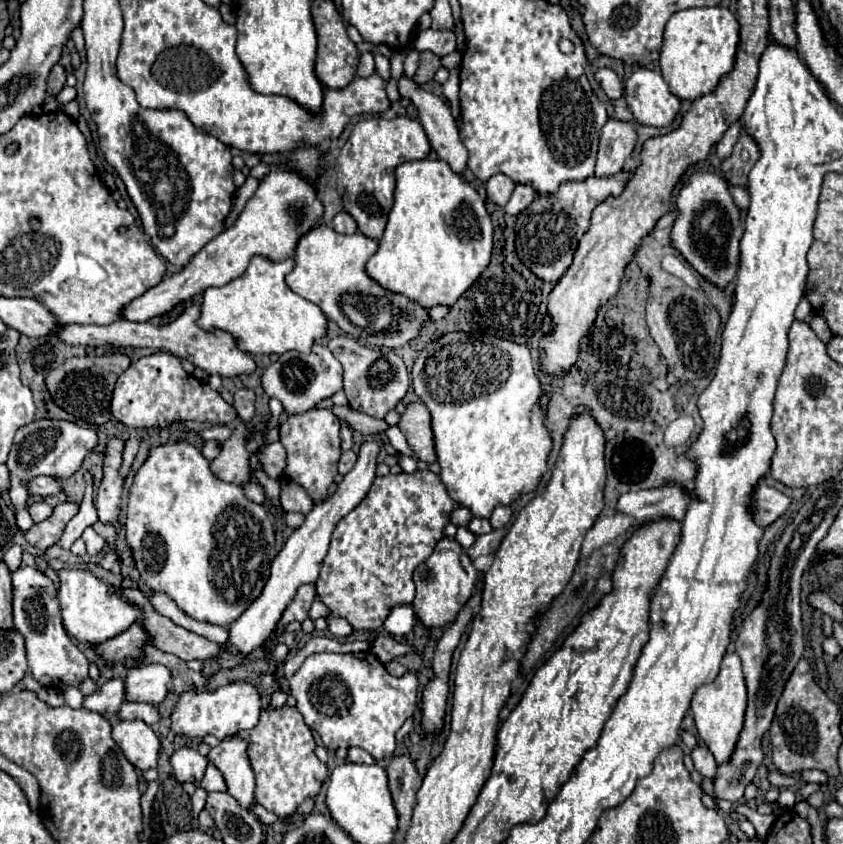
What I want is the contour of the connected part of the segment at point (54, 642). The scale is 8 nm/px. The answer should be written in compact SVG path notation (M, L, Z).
M24 566L12 572L14 586L14 630L24 636L26 656L32 676L44 684L58 690L66 690L68 686L78 686L84 678L88 678L88 658L74 646L70 636L66 634L58 608L58 590L56 584L40 572L36 566Z

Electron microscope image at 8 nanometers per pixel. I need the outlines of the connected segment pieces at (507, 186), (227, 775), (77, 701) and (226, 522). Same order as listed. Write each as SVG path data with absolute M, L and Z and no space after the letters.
M494 174L488 182L486 182L486 196L488 200L492 200L498 206L506 206L512 190L514 190L514 182L506 176L506 174Z
M238 736L224 738L210 750L210 762L222 772L228 794L232 794L242 808L250 808L254 802L254 772L246 756L248 744Z
M69 687L64 693L65 704L74 709L82 708L84 696L76 687Z
M188 442L164 444L164 446L158 446L158 448L152 448L148 460L144 462L144 466L134 476L134 484L132 484L132 490L130 490L128 518L126 518L124 530L126 530L126 540L128 540L130 548L132 548L132 558L136 562L136 570L140 572L140 580L150 590L168 594L178 604L178 608L182 612L186 612L190 618L210 622L210 624L218 624L218 626L232 624L260 596L260 592L262 592L262 588L264 588L264 584L268 582L268 576L270 576L270 564L276 558L274 524L272 524L272 516L266 512L266 508L260 506L260 504L254 504L252 500L248 500L240 486L228 484L228 482L222 482L220 478L216 478L210 472L210 460L206 460L202 456L202 452L198 448L194 448L192 444L188 444Z

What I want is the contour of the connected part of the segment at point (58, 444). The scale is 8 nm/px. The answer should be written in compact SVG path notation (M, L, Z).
M34 420L18 428L6 466L10 470L10 500L16 508L16 520L20 528L26 530L32 526L32 518L24 510L28 498L28 486L24 486L26 480L32 480L36 476L52 476L62 480L70 478L82 466L82 460L96 444L98 444L98 434L94 430L80 428L78 424L64 420Z

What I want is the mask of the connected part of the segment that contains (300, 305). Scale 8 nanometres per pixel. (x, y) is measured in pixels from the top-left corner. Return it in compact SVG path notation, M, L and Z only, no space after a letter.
M252 258L246 272L238 278L234 278L232 282L228 282L226 286L220 288L208 288L204 292L204 302L202 302L202 316L198 320L198 324L204 330L212 330L212 328L222 328L228 330L236 340L238 346L248 352L248 354L284 354L288 350L298 350L298 352L308 352L312 348L314 342L318 342L328 328L328 318L324 316L324 312L310 300L294 294L284 278L286 274L290 274L294 268L294 260L288 258L284 262L268 262L266 258Z

